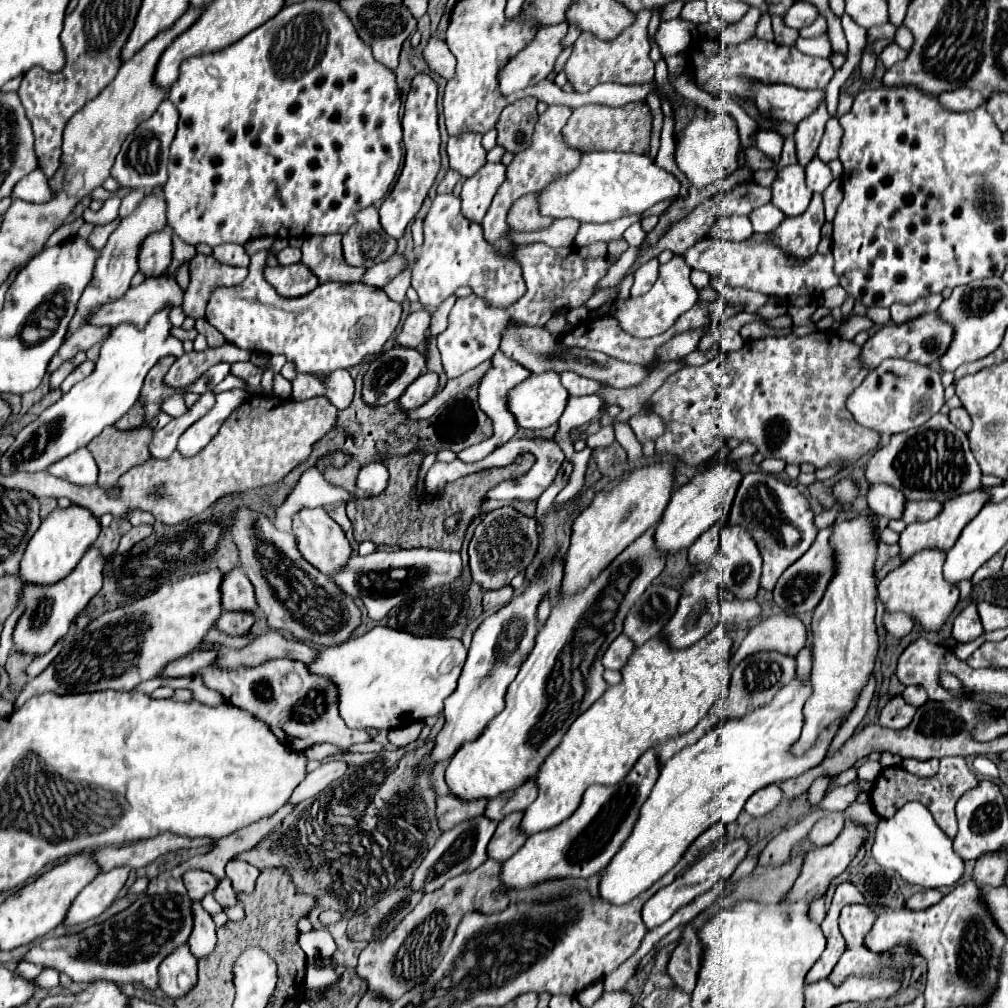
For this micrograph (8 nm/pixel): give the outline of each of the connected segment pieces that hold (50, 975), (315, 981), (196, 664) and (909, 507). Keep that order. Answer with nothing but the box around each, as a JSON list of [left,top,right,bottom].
[[32,970,58,990],[304,958,340,988],[162,650,218,676],[902,500,942,524]]

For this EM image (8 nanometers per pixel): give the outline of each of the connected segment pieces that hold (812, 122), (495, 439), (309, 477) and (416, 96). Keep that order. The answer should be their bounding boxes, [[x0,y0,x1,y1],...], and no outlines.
[[794,104,830,166],[456,350,530,462],[276,468,362,530],[380,74,440,240]]

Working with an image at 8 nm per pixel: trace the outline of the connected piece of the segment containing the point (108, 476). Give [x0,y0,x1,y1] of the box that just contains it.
[86,426,152,490]

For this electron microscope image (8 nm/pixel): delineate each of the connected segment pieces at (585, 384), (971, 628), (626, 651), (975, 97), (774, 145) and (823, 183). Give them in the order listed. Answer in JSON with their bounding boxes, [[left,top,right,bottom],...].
[[562,372,604,396],[952,604,982,642],[602,634,634,670],[938,90,984,112],[754,132,784,164],[806,158,832,194]]

